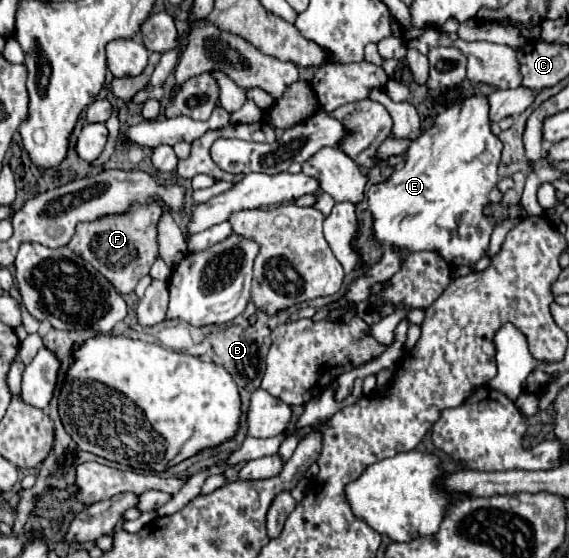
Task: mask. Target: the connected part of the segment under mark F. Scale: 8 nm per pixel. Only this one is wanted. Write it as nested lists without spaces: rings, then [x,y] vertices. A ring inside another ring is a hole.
[[[159,204],[135,206],[123,216],[103,216],[91,224],[79,224],[69,248],[91,262],[111,284],[115,284],[119,294],[129,294],[135,290],[137,282],[149,274],[151,264],[159,258],[157,244],[157,224],[163,214]]]

